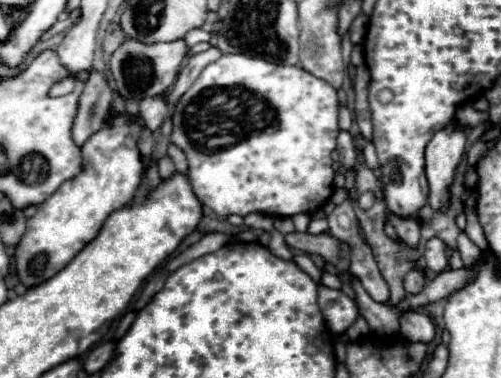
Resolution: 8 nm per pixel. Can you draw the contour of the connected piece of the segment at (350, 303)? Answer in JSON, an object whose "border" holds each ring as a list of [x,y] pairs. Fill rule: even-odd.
{"border":[[[322,284],[318,285],[317,304],[327,327],[337,335],[345,333],[359,317],[359,309],[351,297],[347,297],[343,291],[329,289]]]}

